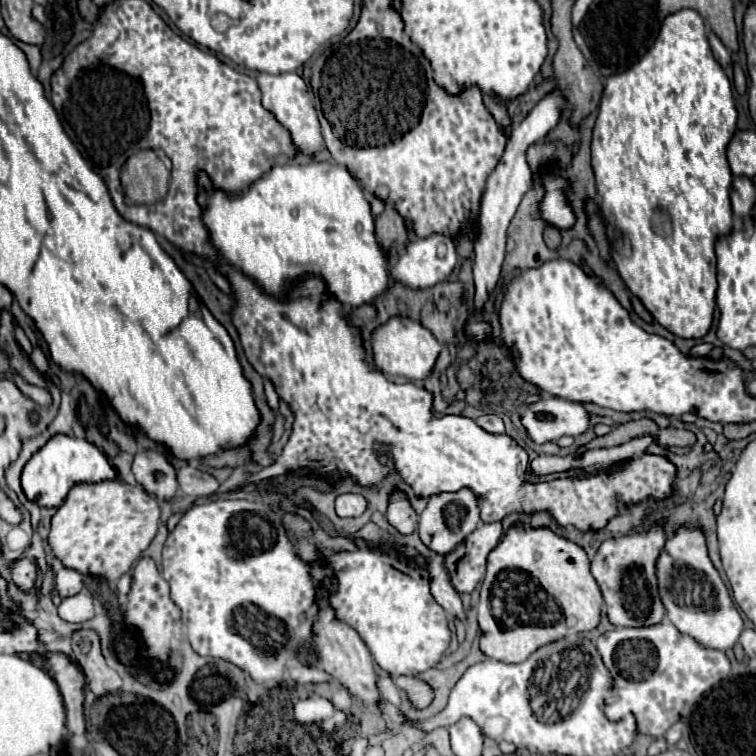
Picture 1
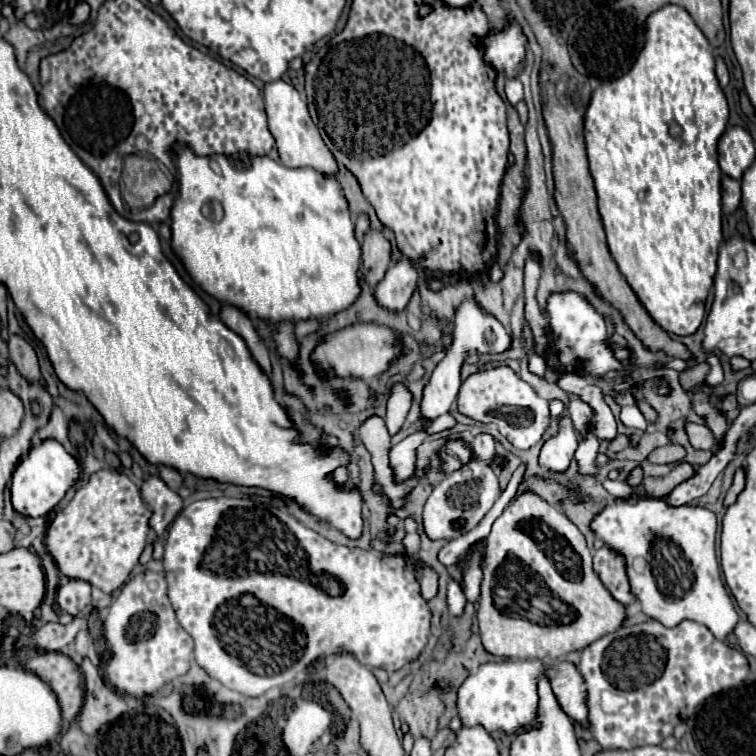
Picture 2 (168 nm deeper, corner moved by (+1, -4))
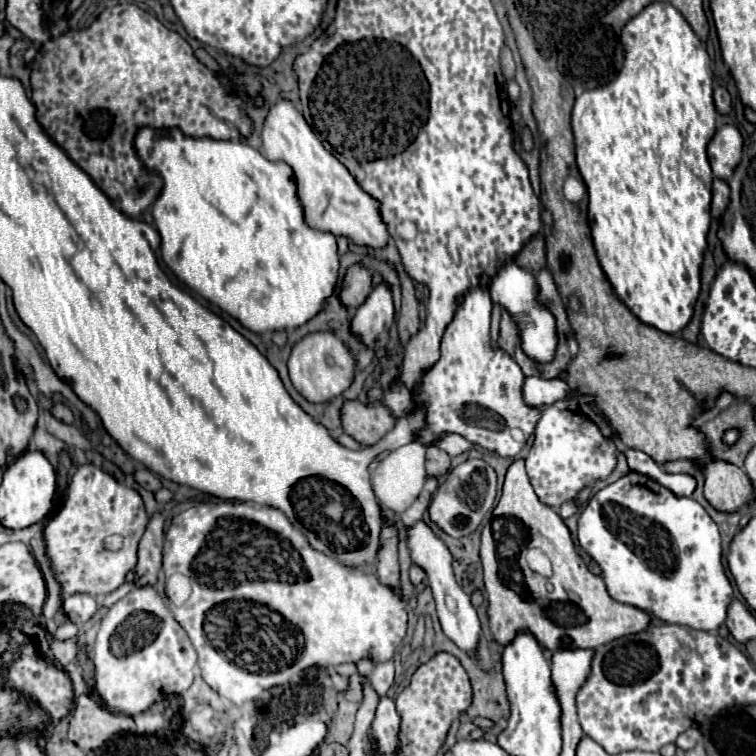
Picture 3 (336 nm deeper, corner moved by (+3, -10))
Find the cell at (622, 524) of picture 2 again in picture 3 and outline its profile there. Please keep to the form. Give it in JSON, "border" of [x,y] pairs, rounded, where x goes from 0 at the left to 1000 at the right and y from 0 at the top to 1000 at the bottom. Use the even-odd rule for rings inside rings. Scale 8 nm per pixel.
{"border":[[[833,624],[783,656],[765,688],[765,717],[794,746],[802,778],[812,794],[852,807],[876,823],[902,825],[921,833],[942,836],[960,823],[971,780],[955,749],[952,704],[947,690],[921,661],[894,659],[868,638],[862,651],[857,646],[857,632]]]}

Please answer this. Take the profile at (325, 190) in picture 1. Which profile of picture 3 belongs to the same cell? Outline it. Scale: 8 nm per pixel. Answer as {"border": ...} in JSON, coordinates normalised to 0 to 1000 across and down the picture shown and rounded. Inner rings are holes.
{"border":[[[185,172],[185,177],[180,180],[180,196],[183,196],[185,209],[190,212],[190,217],[198,225],[206,225],[217,235],[214,257],[201,272],[204,296],[206,296],[206,304],[214,315],[214,323],[212,323],[214,341],[217,341],[220,352],[243,376],[249,376],[257,386],[262,386],[267,394],[286,402],[291,410],[296,410],[299,415],[312,421],[323,434],[328,434],[333,439],[368,439],[368,437],[381,437],[384,439],[384,437],[392,437],[394,431],[405,429],[407,423],[413,423],[426,410],[429,397],[442,392],[447,365],[450,365],[447,362],[450,360],[450,339],[447,339],[444,312],[437,310],[437,307],[415,304],[405,296],[402,275],[397,270],[394,251],[392,251],[389,228],[381,217],[357,214],[341,198],[336,198],[333,193],[328,193],[323,188],[291,188],[291,185],[280,185],[280,183],[259,183],[257,185],[257,183],[243,183],[243,177],[238,177],[238,172]]]}

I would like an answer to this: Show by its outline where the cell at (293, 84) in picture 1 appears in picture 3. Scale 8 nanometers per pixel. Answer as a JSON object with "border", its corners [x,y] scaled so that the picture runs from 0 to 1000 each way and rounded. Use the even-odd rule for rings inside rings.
{"border":[[[368,132],[357,143],[347,169],[347,193],[354,212],[378,214],[389,225],[407,299],[439,307],[444,312],[460,312],[476,325],[511,325],[513,304],[500,280],[503,270],[489,262],[463,233],[460,222],[426,193],[413,169],[405,164],[402,153],[389,143],[384,132]]]}

